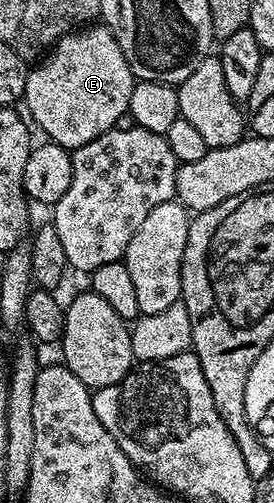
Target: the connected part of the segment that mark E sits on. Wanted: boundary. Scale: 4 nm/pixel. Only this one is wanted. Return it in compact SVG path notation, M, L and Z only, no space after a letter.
M87 25L70 35L62 35L46 58L39 62L28 70L22 102L27 103L26 114L30 122L34 126L36 123L50 142L60 143L68 149L80 147L112 130L122 120L119 118L128 114L129 97L137 80L129 61L125 61L125 53L121 53L121 45L117 45L115 34L106 25Z

